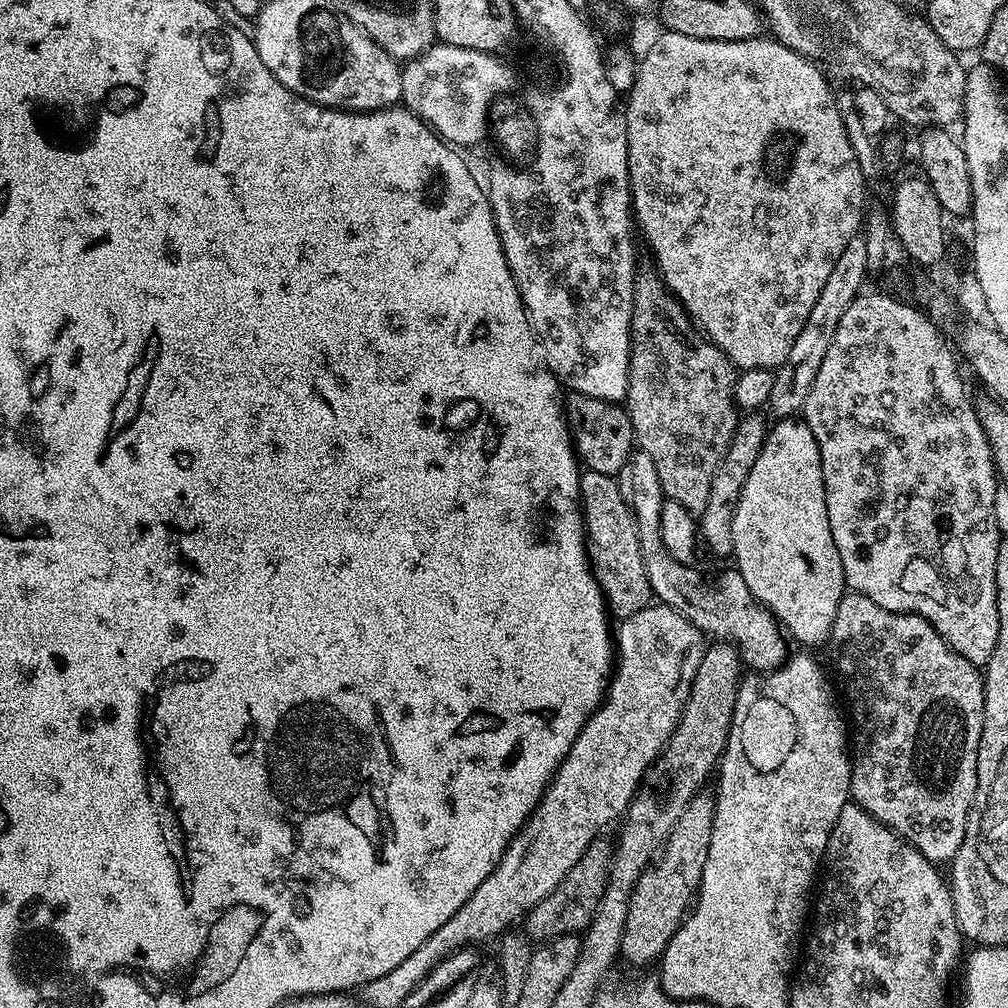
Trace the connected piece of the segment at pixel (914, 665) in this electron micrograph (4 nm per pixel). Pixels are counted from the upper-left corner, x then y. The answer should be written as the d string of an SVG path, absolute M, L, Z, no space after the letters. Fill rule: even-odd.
M849 591L838 606L838 614L834 614L834 626L826 641L828 652L832 655L832 664L838 675L844 679L844 692L848 695L848 704L852 707L850 716L850 748L854 755L852 762L851 799L862 810L866 810L879 824L885 824L897 836L903 836L909 844L933 862L951 862L962 846L962 838L966 834L968 812L976 801L976 779L978 778L978 742L982 738L982 722L984 721L984 677L977 665L971 664L962 654L954 651L949 644L920 616L912 612L891 612L882 610L870 598Z

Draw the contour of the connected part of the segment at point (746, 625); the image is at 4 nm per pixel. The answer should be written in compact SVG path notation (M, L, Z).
M633 451L616 476L616 488L632 512L634 531L640 541L642 562L646 566L646 578L652 587L653 597L667 608L682 613L705 635L718 640L731 640L736 645L741 663L745 667L750 666L751 671L763 674L781 667L788 656L785 633L773 613L749 594L741 572L732 566L720 572L702 572L692 564L679 564L664 549L660 515L666 497L650 454Z

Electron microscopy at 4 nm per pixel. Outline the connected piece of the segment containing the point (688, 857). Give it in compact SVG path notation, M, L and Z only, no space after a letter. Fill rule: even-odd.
M701 790L694 798L690 798L686 810L682 810L674 822L672 833L664 842L658 863L647 868L632 887L620 943L620 956L623 959L628 959L632 964L659 961L670 938L684 923L690 905L700 891L702 870L706 866L706 854L710 850L715 809L716 798L711 791Z

